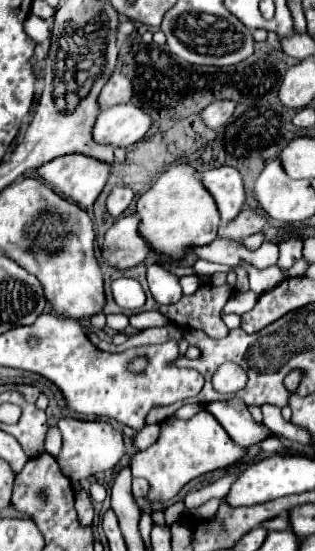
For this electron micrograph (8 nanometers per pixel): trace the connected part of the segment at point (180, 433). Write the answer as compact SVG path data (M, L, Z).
M201 409L187 421L167 417L165 421L159 423L159 427L161 427L159 439L147 451L141 451L131 457L133 477L143 477L149 481L147 501L169 501L191 479L215 469L231 467L237 461L241 461L247 453L247 447L237 445L207 409Z

